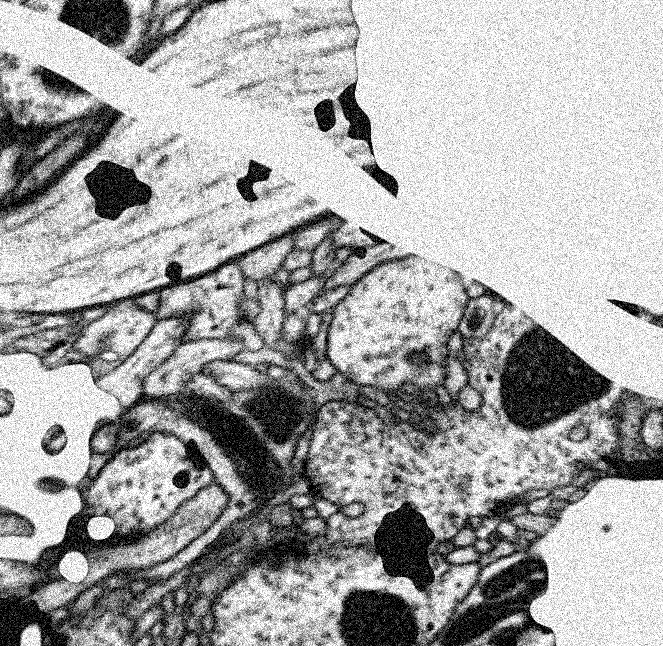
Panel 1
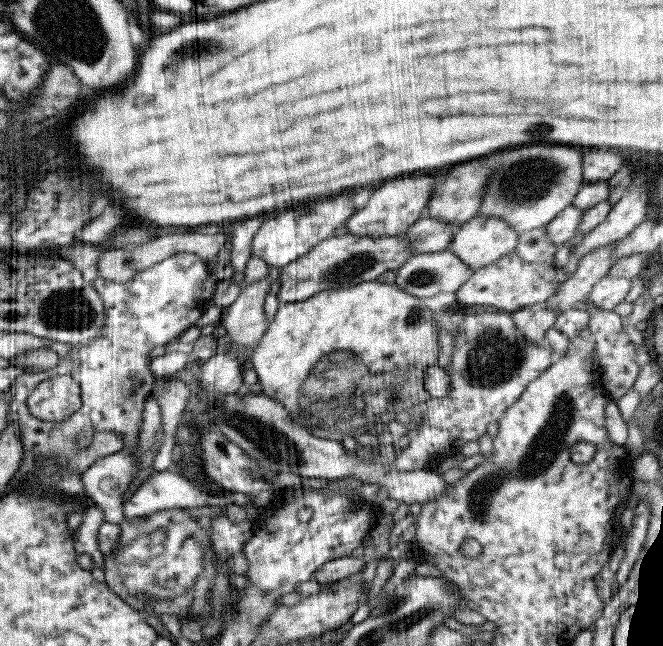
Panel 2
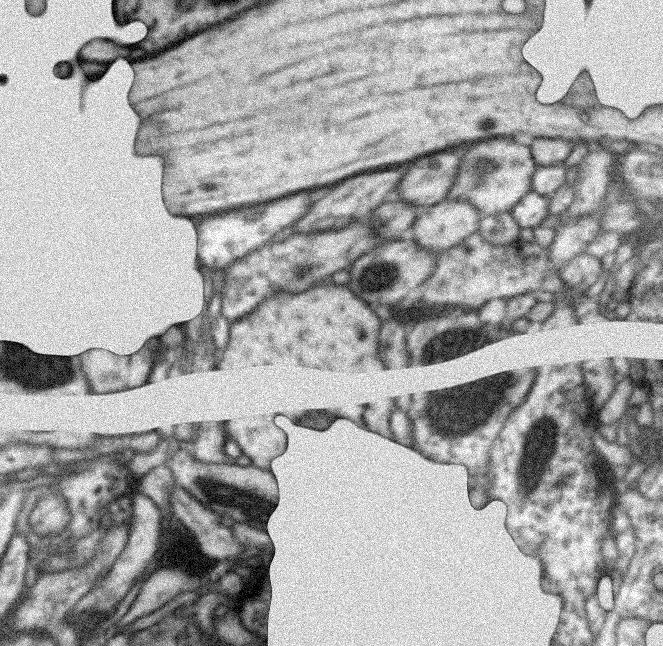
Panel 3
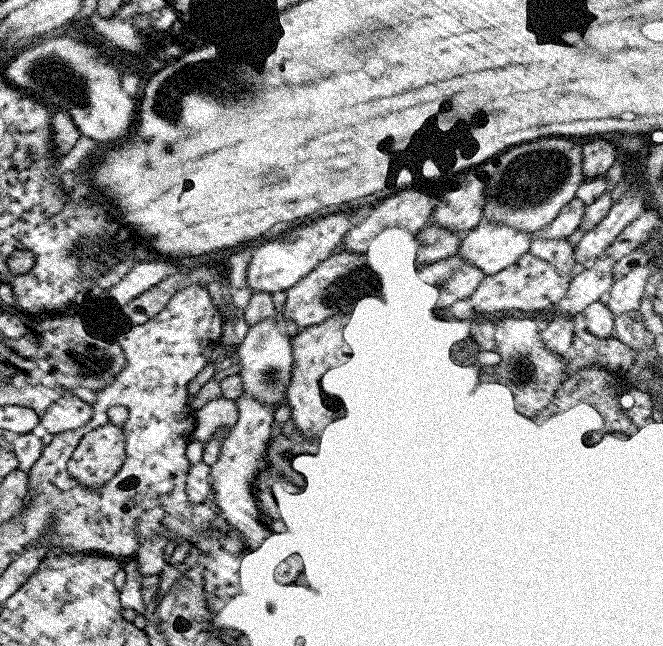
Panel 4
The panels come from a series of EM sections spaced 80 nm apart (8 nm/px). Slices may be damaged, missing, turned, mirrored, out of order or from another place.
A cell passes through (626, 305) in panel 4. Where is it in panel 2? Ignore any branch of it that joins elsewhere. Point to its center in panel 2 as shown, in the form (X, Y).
(607, 292)

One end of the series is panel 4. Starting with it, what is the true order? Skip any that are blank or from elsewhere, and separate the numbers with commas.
4, 2, 3, 1

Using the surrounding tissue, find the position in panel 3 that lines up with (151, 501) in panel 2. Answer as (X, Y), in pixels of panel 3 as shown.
(153, 598)

